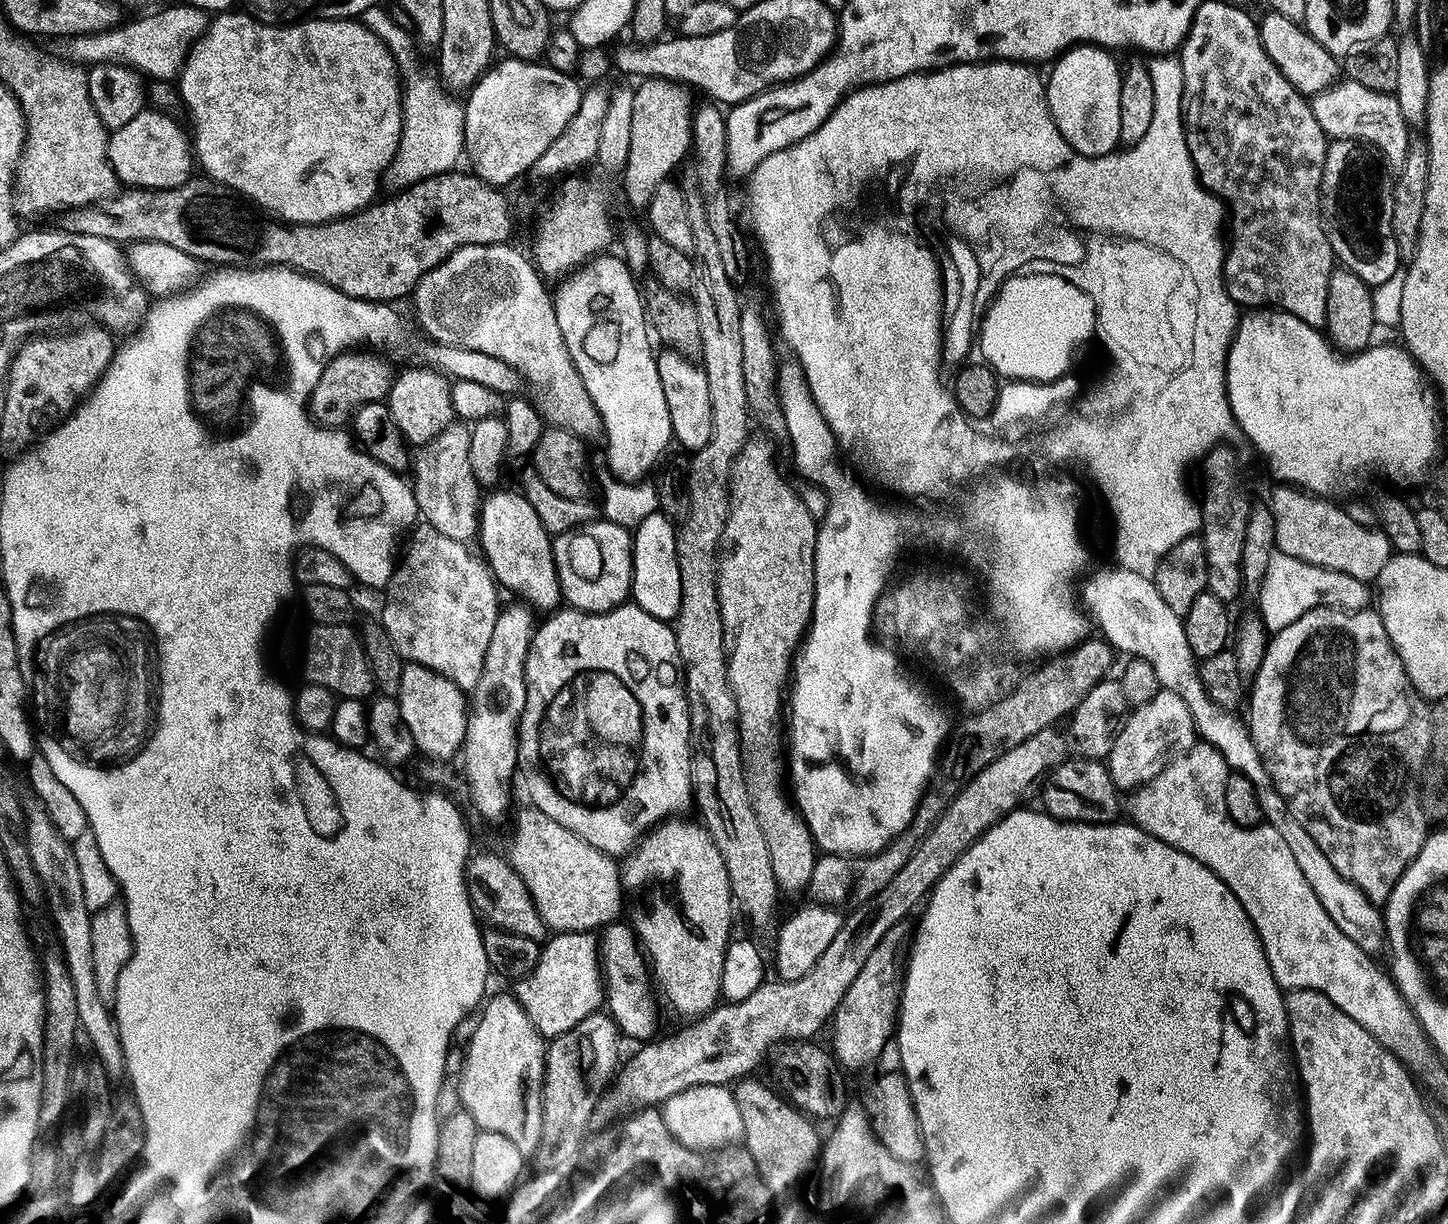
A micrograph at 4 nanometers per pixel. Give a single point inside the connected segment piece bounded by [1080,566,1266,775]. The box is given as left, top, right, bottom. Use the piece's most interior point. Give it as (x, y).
(1129, 609)

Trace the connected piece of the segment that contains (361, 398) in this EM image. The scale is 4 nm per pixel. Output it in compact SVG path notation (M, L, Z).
M345 350L339 356L333 356L322 370L314 390L308 395L308 410L313 420L325 428L340 428L356 409L375 400L383 401L392 388L394 371L388 360L383 360L376 350Z

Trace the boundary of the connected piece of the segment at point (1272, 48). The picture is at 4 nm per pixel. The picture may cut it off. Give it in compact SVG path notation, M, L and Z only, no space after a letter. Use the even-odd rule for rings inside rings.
M1271 10L1265 11L1265 13L1264 21L1261 19L1258 24L1260 45L1264 48L1264 53L1272 59L1276 69L1295 86L1301 97L1311 98L1322 89L1337 83L1342 72L1337 57L1327 52L1309 34L1308 29L1299 23L1290 21L1282 14Z

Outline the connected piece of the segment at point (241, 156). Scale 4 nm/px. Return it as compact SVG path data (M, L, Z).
M224 10L211 17L203 36L188 51L184 69L178 77L186 116L187 119L192 119L190 132L194 137L194 155L199 167L204 167L208 171L205 173L211 179L230 186L255 202L261 209L269 208L272 211L269 213L293 224L324 224L328 220L351 216L361 208L369 207L377 199L376 187L380 184L380 175L387 168L389 171L390 165L395 161L396 152L400 149L402 84L396 81L398 65L388 47L382 43L375 31L356 18L304 18L299 21L301 24L263 24L244 12L236 11Z

